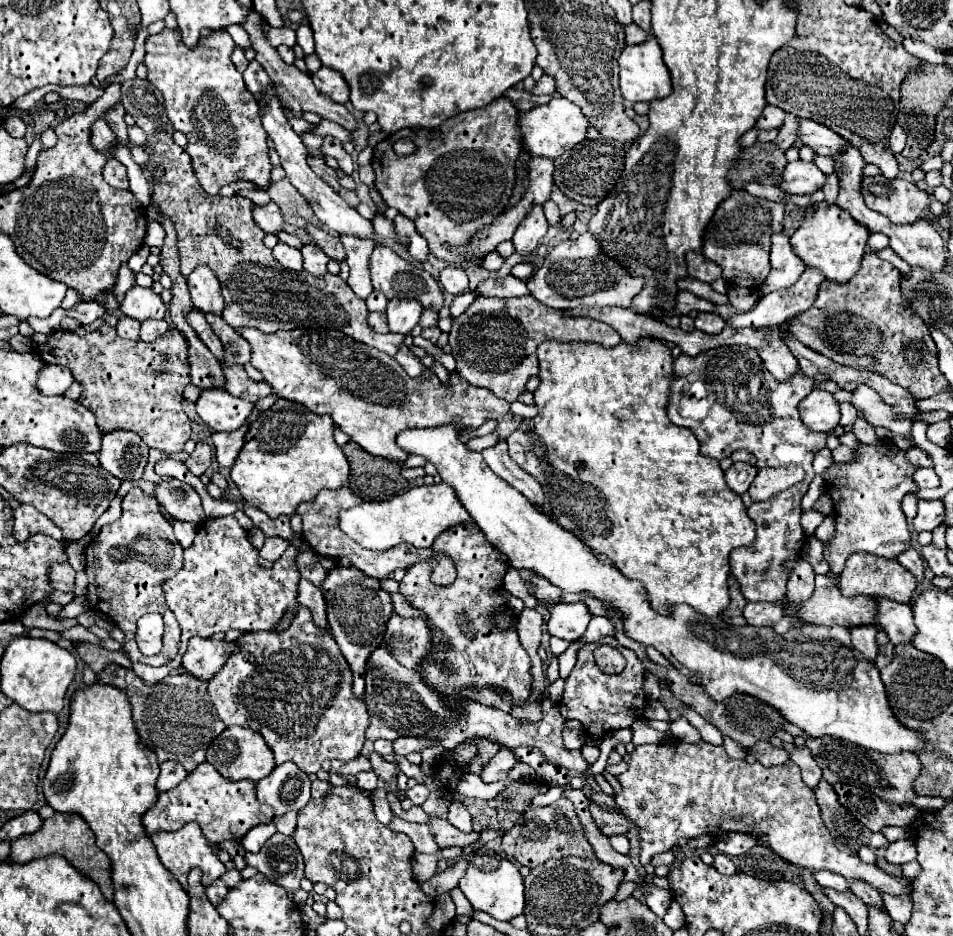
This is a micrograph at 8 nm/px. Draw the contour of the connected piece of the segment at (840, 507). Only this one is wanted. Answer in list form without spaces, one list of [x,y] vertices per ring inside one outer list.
[[[880,440],[878,446],[858,444],[850,462],[832,464],[828,468],[826,484],[834,504],[836,532],[824,546],[824,556],[832,574],[840,576],[846,558],[854,552],[868,552],[894,560],[900,552],[910,548],[910,530],[900,504],[904,494],[918,490],[914,482],[916,470],[918,468],[906,460],[906,454],[886,440]]]

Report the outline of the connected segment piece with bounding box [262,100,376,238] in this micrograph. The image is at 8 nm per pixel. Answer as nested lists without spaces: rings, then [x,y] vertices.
[[[276,100],[266,102],[266,106],[264,106],[264,116],[262,116],[262,124],[264,124],[264,130],[268,132],[268,136],[270,136],[270,138],[274,140],[274,144],[276,144],[274,148],[276,148],[276,152],[278,152],[278,156],[280,156],[280,164],[282,164],[282,168],[286,170],[288,180],[290,180],[292,186],[296,186],[298,192],[310,202],[310,206],[312,206],[314,214],[318,216],[318,220],[324,222],[326,226],[334,228],[336,232],[348,232],[348,234],[356,234],[356,236],[372,236],[372,238],[374,238],[376,232],[374,232],[372,222],[366,220],[366,218],[362,218],[354,208],[350,208],[322,178],[318,178],[318,176],[310,170],[310,166],[306,164],[306,156],[308,156],[306,146],[302,144],[300,136],[292,130],[290,122],[286,120],[286,116],[284,116],[284,112],[280,110],[280,104],[278,104]]]

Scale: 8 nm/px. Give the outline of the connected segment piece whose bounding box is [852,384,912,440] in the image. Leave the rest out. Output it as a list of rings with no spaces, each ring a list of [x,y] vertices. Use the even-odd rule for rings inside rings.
[[[860,384],[852,392],[852,406],[858,410],[858,416],[862,416],[870,426],[884,426],[894,434],[912,440],[912,424],[906,420],[894,420],[892,408],[888,408],[888,404],[884,404],[884,400],[870,386]]]

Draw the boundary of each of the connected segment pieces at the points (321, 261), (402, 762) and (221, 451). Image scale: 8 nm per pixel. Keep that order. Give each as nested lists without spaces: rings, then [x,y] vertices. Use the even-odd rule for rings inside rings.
[[[312,242],[304,244],[300,252],[304,256],[304,270],[308,270],[316,278],[322,278],[326,274],[328,256],[324,256],[324,252],[316,244],[312,244]]]
[[[394,754],[394,756],[398,760],[401,772],[408,778],[415,779],[419,784],[424,784],[426,774],[421,770],[419,765],[410,763],[404,756],[398,756],[397,754]]]
[[[254,404],[254,410],[252,410],[252,416],[248,418],[248,422],[244,426],[240,426],[236,432],[216,432],[212,436],[214,440],[214,448],[216,448],[216,458],[220,462],[220,466],[226,466],[230,468],[238,456],[238,452],[242,450],[244,446],[244,436],[248,434],[250,430],[250,424],[254,424],[258,420],[258,414],[260,414],[260,406]]]

